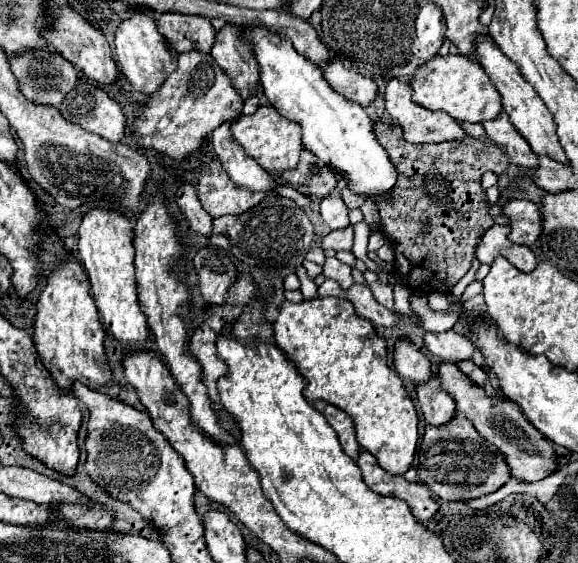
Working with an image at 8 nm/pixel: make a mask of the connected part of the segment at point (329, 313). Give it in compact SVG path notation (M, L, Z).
M315 297L301 303L285 301L273 323L273 339L283 355L307 381L305 399L327 401L355 421L357 443L391 475L403 475L417 447L417 413L401 377L387 367L385 339L375 335L367 319L355 315L347 299Z

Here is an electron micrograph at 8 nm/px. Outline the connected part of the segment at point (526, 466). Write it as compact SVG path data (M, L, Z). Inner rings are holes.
M441 363L439 371L437 371L441 385L447 393L453 395L455 403L457 403L457 411L463 411L465 417L473 423L473 427L477 429L477 433L493 443L507 459L507 465L511 469L511 475L517 477L523 483L533 483L533 481L541 481L545 477L549 477L551 473L557 471L557 453L551 445L551 441L547 441L521 413L519 405L503 399L501 395L489 397L485 395L485 391L481 387L477 387L475 383L471 383L469 377L465 377L463 373L459 373L457 365L453 363Z

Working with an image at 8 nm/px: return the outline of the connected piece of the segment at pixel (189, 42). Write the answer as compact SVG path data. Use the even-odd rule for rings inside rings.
M161 13L155 19L159 33L177 53L199 51L209 53L215 43L215 29L205 17L183 13Z

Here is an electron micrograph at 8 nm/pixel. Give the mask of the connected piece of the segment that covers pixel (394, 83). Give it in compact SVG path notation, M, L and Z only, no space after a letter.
M391 79L387 83L385 109L389 111L393 121L403 129L403 139L409 143L443 143L443 141L459 141L465 137L461 125L453 117L447 117L447 113L427 113L423 107L415 105L411 101L411 87L407 83L401 83L399 79Z

